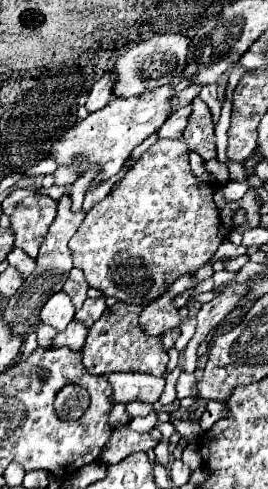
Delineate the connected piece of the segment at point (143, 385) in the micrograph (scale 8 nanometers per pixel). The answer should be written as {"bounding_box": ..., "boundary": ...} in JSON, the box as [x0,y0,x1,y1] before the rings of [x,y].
{"bounding_box":[107,372,165,404],"boundary":[[[115,372],[107,376],[107,382],[111,386],[111,400],[113,404],[127,404],[133,400],[141,402],[155,402],[159,400],[165,378],[157,378],[151,374],[141,374],[141,372]]]}

